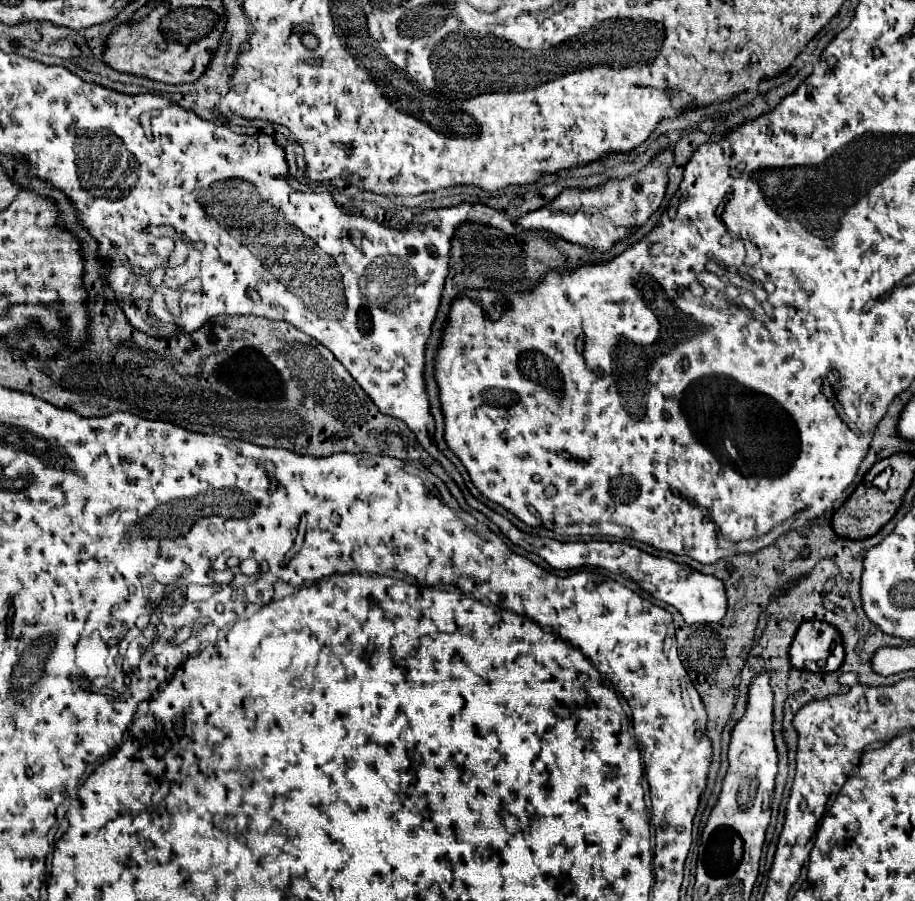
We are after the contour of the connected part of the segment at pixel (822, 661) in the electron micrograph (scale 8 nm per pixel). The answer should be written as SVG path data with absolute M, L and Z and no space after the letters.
M806 621L798 627L790 647L790 661L802 671L836 671L844 661L840 631L824 621Z

